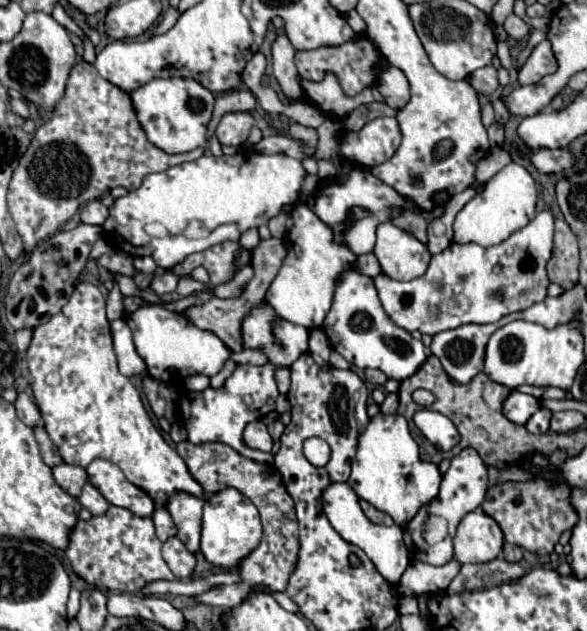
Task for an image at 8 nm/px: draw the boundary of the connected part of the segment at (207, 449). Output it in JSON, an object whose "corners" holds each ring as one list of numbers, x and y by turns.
{"corners":[[186,440,176,446,176,452,186,462,190,474,202,484,202,488,206,492,236,488,238,492,242,492,246,498,250,498,254,502,254,506,258,508,258,512,262,516,262,524,264,524,264,538,262,538,260,546,250,556,246,556,244,562,240,564,242,582,230,584,230,586,214,586,206,592,206,598,202,598,202,594,200,594,194,600,198,604,206,604,206,606,220,610,220,608,238,606,242,602,242,598,246,598,246,594,254,592,254,590,260,590,260,592,264,588,270,588,276,592,286,590,286,582,298,560,298,522,296,522,296,512,294,512,294,500,286,492,286,486,284,486,278,470,270,464,260,464,260,462,248,460,248,458,240,456,236,450,232,450,230,446,220,444,220,442,192,444]]}

